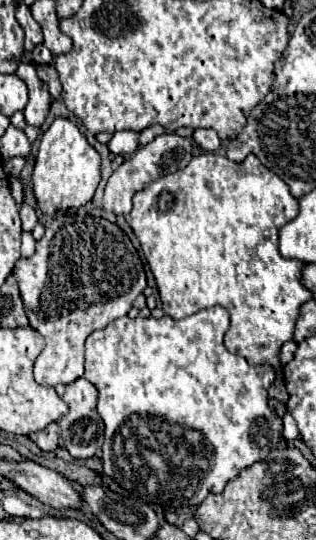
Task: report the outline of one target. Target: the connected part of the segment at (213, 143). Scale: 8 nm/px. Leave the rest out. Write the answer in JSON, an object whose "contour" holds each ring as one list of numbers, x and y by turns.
{"contour":[[197,128,193,132,193,140,207,152,215,152,221,146,221,140,219,140,217,132,211,130,211,128,207,128,207,130,205,128]]}

